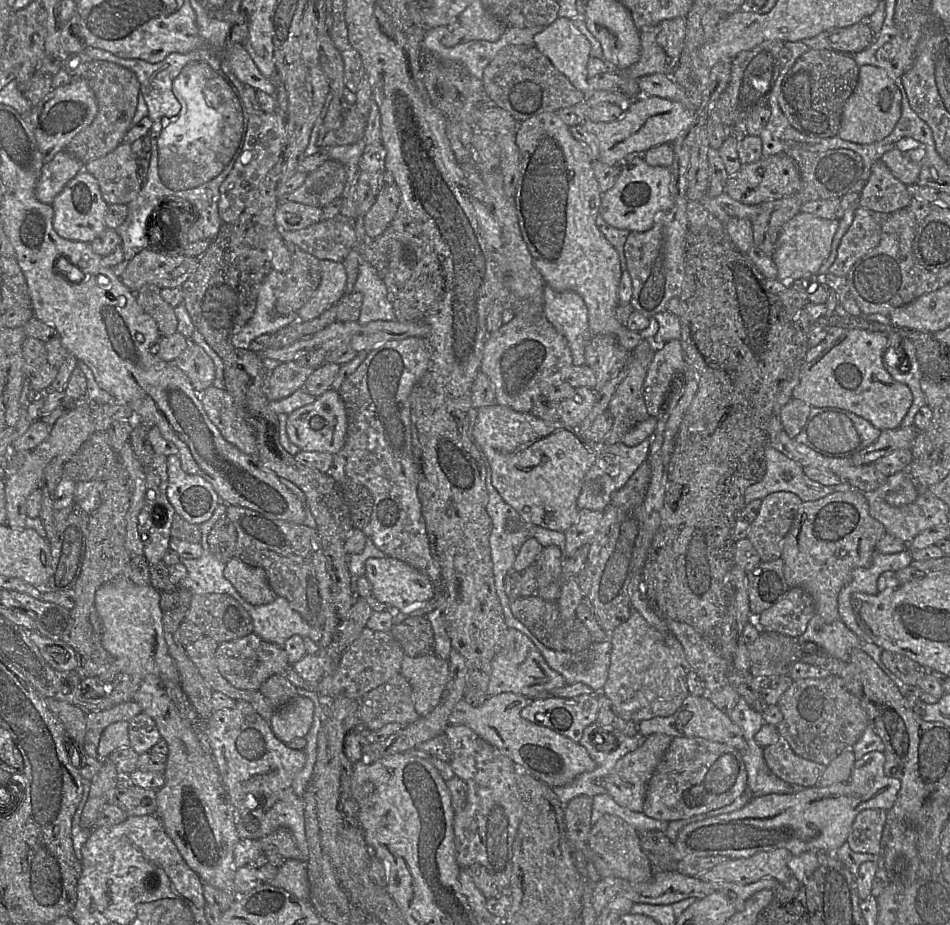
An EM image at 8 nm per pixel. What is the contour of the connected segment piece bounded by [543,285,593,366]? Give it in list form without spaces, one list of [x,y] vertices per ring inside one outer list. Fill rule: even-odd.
[[[548,285],[543,289],[544,314],[567,341],[573,365],[585,365],[585,348],[593,337],[589,330],[588,310],[574,291],[557,292]]]

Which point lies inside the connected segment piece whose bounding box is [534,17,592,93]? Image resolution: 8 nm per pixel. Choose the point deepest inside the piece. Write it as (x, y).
(568, 50)

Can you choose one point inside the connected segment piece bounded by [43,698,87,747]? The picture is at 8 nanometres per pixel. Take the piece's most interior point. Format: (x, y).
(73, 717)

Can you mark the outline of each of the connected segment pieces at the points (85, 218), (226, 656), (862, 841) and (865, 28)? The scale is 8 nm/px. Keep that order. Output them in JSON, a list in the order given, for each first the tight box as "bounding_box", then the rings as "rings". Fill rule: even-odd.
[{"bounding_box":[51,169,108,243],"rings":[[[82,169],[72,178],[51,204],[54,210],[53,226],[58,235],[67,240],[91,243],[105,230],[108,204],[103,199],[96,178]]]},{"bounding_box":[215,633,292,691],"rings":[[[255,633],[220,643],[215,658],[222,677],[235,688],[243,690],[257,691],[268,678],[275,674],[284,674],[289,667],[292,667],[284,647],[264,641]]]},{"bounding_box":[846,809,887,855],"rings":[[[865,809],[857,814],[846,843],[857,853],[878,855],[881,853],[881,836],[886,824],[887,811]]]},{"bounding_box":[827,22,873,54],"rings":[[[866,22],[831,29],[827,36],[832,50],[852,54],[866,50],[873,43],[873,31]]]}]

